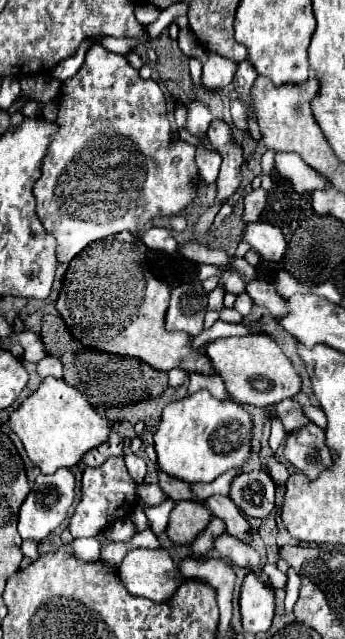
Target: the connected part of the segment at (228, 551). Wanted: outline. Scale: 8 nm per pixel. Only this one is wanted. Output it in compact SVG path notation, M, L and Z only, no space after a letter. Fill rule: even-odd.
M222 534L220 538L216 538L214 548L220 552L222 558L228 558L232 564L252 568L252 572L256 572L256 576L258 576L258 578L260 578L268 588L272 588L270 578L262 572L260 554L258 554L252 546L240 542L238 538L234 538L234 536L230 536L230 534Z

